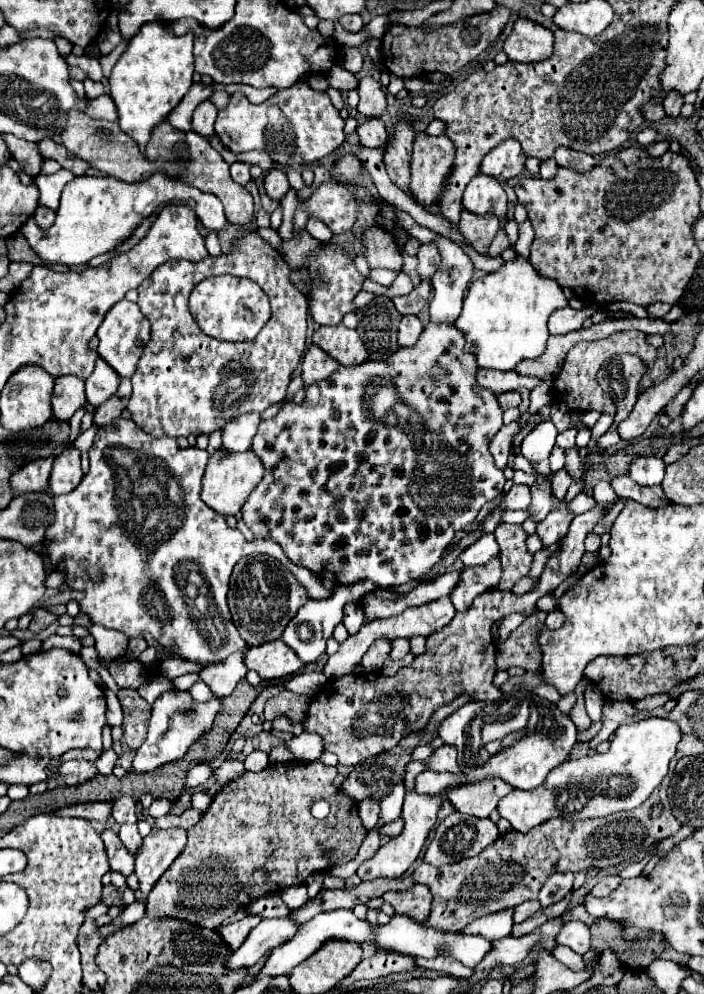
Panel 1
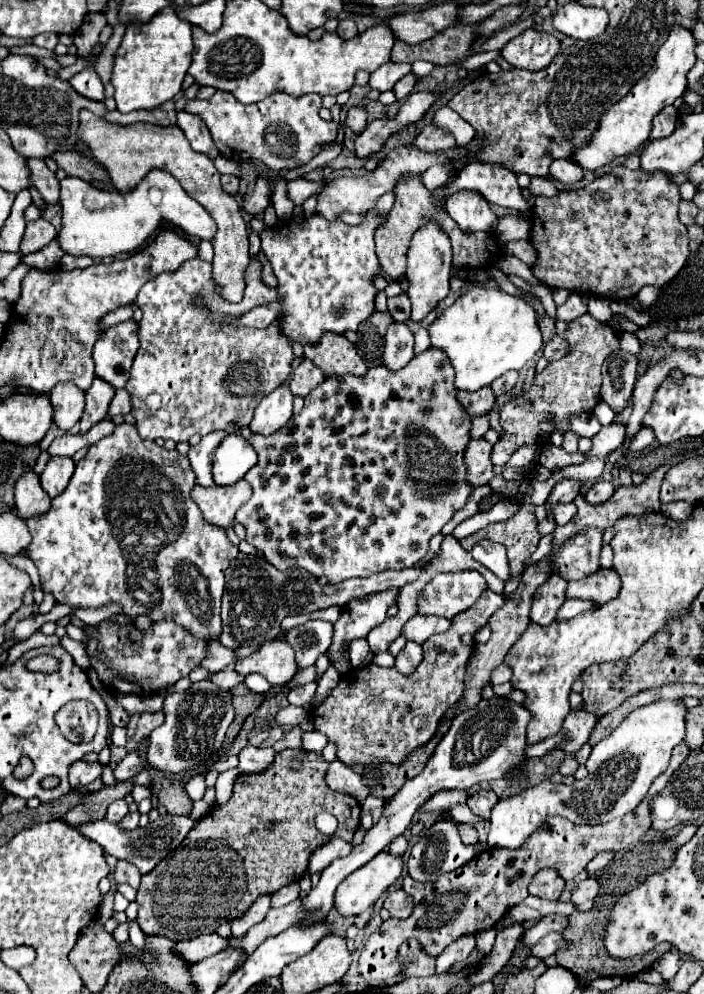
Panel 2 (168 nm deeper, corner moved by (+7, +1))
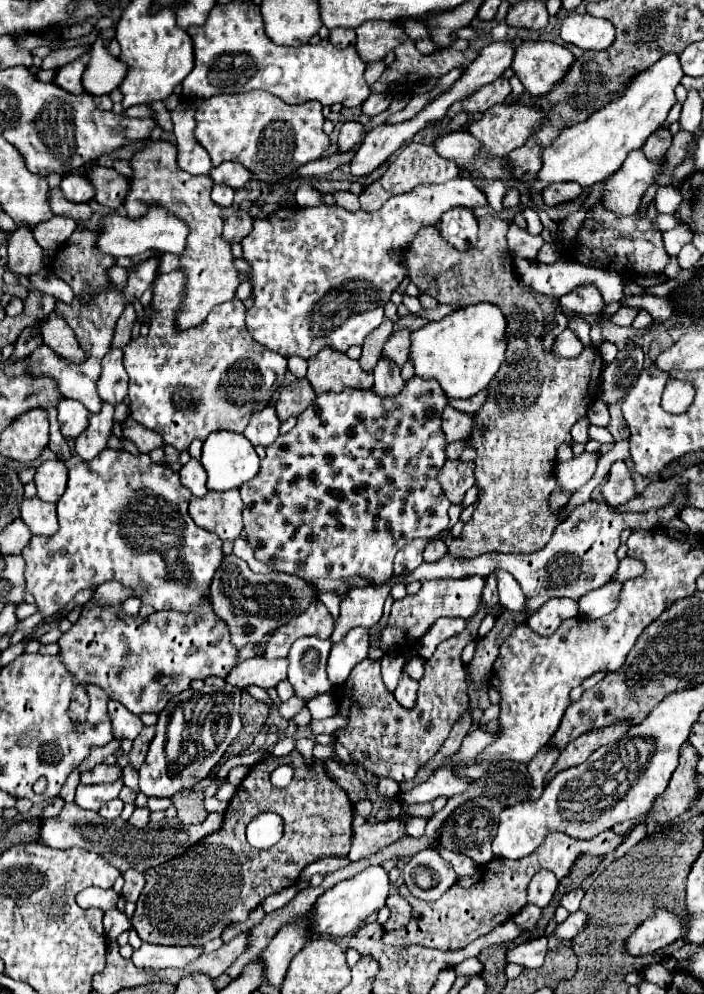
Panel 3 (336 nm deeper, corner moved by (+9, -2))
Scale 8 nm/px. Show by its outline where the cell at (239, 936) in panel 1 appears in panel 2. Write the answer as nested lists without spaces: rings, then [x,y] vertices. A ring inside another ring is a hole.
[[[207,934],[207,936],[195,936],[191,940],[183,940],[175,946],[175,950],[187,962],[199,962],[203,958],[213,956],[215,952],[225,950],[227,946],[229,946],[229,938],[221,938],[219,934]]]

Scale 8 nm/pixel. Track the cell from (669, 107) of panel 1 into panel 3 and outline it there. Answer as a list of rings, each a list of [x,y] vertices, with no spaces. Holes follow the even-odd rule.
[[[657,129],[657,131],[647,139],[647,143],[643,145],[645,157],[647,157],[647,159],[653,159],[653,161],[661,159],[661,157],[665,155],[665,151],[669,149],[671,139],[673,139],[673,137],[671,137],[669,129]]]

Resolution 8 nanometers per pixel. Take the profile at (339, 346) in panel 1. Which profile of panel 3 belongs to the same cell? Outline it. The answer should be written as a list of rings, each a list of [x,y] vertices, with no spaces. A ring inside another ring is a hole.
[[[325,347],[313,359],[309,359],[307,381],[313,391],[319,393],[341,393],[347,387],[353,389],[371,389],[373,375],[365,373],[359,367],[359,361],[349,359],[345,353],[337,353]]]

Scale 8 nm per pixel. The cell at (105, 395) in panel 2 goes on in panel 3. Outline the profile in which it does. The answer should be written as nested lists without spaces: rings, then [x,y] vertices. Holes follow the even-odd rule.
[[[103,403],[101,411],[91,415],[89,427],[75,441],[75,451],[83,461],[95,459],[107,447],[107,441],[113,435],[113,423],[113,405]]]

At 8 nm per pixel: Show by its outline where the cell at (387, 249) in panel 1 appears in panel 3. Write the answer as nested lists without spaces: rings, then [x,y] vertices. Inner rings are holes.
[[[487,219],[487,221],[483,221],[483,227],[485,227],[485,223],[487,223],[489,227],[491,227],[491,225],[497,225],[497,245],[487,241],[487,239],[493,239],[493,237],[489,237],[489,235],[493,235],[493,233],[485,229],[485,237],[481,237],[481,241],[479,241],[473,249],[469,249],[469,251],[457,251],[457,249],[453,249],[453,247],[441,237],[441,233],[437,231],[437,227],[423,227],[423,229],[417,233],[417,237],[415,237],[413,245],[409,247],[409,251],[405,253],[405,267],[407,267],[409,279],[419,287],[421,293],[427,293],[427,295],[435,297],[435,299],[437,299],[439,303],[443,303],[443,305],[451,305],[453,309],[463,309],[463,307],[467,307],[467,305],[477,305],[477,303],[483,303],[483,301],[485,301],[485,303],[493,303],[493,305],[497,305],[497,307],[501,307],[501,305],[511,305],[511,307],[507,307],[507,315],[505,315],[505,319],[507,319],[505,339],[509,339],[509,351],[505,353],[505,363],[501,363],[501,371],[497,371],[497,375],[493,377],[493,383],[489,383],[489,387],[487,387],[487,401],[485,401],[485,405],[473,415],[473,431],[469,433],[469,443],[467,443],[469,447],[473,447],[473,449],[477,451],[477,457],[475,457],[475,487],[479,489],[479,497],[477,497],[479,501],[477,501],[477,507],[475,507],[475,511],[473,511],[471,521],[465,523],[465,527],[463,527],[463,531],[461,531],[461,537],[457,537],[457,539],[449,545],[449,555],[453,555],[453,557],[477,557],[477,555],[483,555],[483,553],[489,553],[489,551],[499,551],[499,553],[533,553],[533,551],[539,551],[539,549],[543,549],[543,547],[547,545],[547,541],[551,539],[555,527],[559,525],[561,513],[565,511],[565,507],[561,507],[561,509],[551,509],[551,507],[549,507],[549,493],[555,489],[555,475],[553,475],[555,453],[557,453],[557,447],[559,447],[559,445],[571,443],[571,427],[573,427],[573,423],[575,423],[577,419],[581,419],[581,417],[587,413],[589,403],[593,403],[593,401],[599,397],[599,379],[601,379],[601,355],[599,355],[597,349],[585,346],[580,356],[576,359],[565,359],[565,357],[561,359],[561,357],[551,355],[551,353],[547,353],[547,351],[543,349],[545,319],[543,319],[541,307],[539,307],[539,303],[535,301],[535,297],[531,295],[531,291],[529,291],[527,287],[519,287],[521,281],[517,281],[517,275],[515,275],[515,269],[513,269],[513,259],[511,259],[511,253],[509,253],[509,249],[507,249],[507,237],[505,237],[505,235],[507,235],[507,223],[501,221],[501,219],[497,219],[497,221]]]

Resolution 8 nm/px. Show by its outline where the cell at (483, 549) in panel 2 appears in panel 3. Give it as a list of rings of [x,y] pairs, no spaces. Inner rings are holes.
[[[495,571],[499,579],[499,603],[503,609],[509,609],[513,613],[527,613],[525,607],[525,595],[519,587],[519,583],[509,575],[507,571]]]

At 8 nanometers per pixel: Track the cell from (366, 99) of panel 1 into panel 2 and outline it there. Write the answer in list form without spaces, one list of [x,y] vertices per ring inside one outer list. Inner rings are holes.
[[[353,106],[349,112],[347,112],[347,126],[353,130],[353,132],[363,132],[365,126],[367,126],[367,110],[365,106]]]

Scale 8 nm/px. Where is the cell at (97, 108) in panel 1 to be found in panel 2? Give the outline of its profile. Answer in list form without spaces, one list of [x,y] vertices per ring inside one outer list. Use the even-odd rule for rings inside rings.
[[[169,100],[167,104],[161,104],[159,108],[153,108],[153,110],[139,110],[139,112],[129,112],[129,114],[121,114],[119,110],[109,110],[105,114],[105,120],[117,122],[117,124],[151,122],[157,126],[173,126],[177,122],[177,110],[175,110],[175,102]]]

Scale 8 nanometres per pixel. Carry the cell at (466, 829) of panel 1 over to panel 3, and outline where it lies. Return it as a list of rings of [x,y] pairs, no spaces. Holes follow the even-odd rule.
[[[423,849],[405,865],[403,879],[415,897],[433,901],[439,899],[457,881],[457,875],[435,849]]]

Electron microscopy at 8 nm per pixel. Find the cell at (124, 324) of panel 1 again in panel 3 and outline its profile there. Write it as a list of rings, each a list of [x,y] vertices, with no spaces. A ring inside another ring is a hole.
[[[111,349],[105,355],[97,389],[105,403],[117,405],[127,399],[127,375],[125,375],[125,367],[123,367],[121,349]]]

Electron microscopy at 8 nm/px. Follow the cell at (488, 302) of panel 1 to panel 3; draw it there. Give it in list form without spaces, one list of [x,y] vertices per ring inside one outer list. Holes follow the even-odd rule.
[[[491,303],[471,305],[413,331],[409,361],[421,379],[437,379],[447,399],[469,399],[487,389],[505,355],[505,317]]]

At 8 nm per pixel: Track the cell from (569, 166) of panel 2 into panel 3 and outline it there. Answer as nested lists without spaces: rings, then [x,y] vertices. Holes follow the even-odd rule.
[[[553,183],[543,191],[543,203],[547,207],[555,207],[579,199],[581,195],[583,195],[583,187],[577,183]]]

